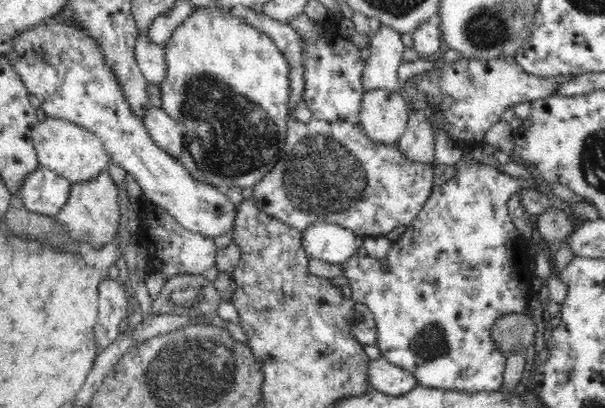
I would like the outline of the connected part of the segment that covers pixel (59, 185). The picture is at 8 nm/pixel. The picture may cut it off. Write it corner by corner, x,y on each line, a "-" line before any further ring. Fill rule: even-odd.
40,166
25,178
18,202
31,212
55,216
70,197
72,184
52,170

